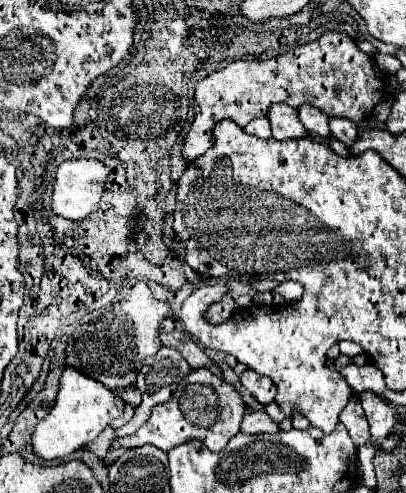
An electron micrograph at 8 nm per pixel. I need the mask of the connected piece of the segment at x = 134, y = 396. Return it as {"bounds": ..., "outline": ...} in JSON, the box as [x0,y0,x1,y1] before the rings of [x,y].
{"bounds":[117,386,141,408],"outline":[[[129,386],[125,390],[117,390],[119,396],[123,396],[123,402],[125,404],[131,404],[133,408],[137,408],[141,404],[141,396],[139,396],[139,390],[135,386]]]}

